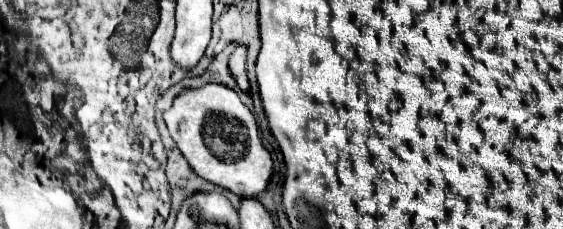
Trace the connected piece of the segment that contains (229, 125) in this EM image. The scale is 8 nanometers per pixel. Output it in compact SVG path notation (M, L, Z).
M206 84L202 88L184 90L174 100L172 108L168 112L164 112L164 120L170 130L172 140L178 144L180 152L184 154L184 158L188 160L188 164L200 178L204 178L216 186L222 186L240 198L254 198L266 190L266 186L274 174L272 158L258 136L258 126L256 126L254 114L248 110L248 106L240 100L240 96L234 90L230 90L224 84Z

